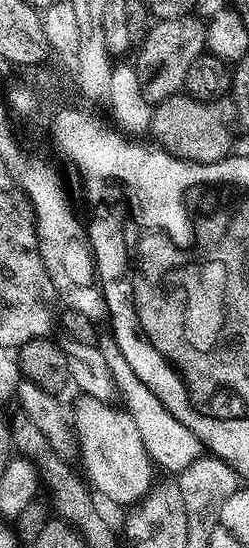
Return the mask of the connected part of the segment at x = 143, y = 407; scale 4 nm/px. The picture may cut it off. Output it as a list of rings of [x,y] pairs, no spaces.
[[[102,332],[97,335],[96,346],[102,350],[104,359],[107,360],[117,397],[122,397],[121,405],[136,424],[144,448],[147,450],[147,456],[150,457],[153,465],[158,468],[163,466],[166,470],[177,472],[188,468],[188,464],[192,464],[197,458],[203,457],[202,441],[192,432],[188,432],[188,428],[184,428],[184,424],[180,424],[176,420],[176,416],[172,416],[172,412],[168,412],[168,408],[164,408],[160,404],[160,400],[156,400],[156,396],[148,388],[148,384],[144,384],[136,376],[136,372],[132,372],[132,364],[128,364],[128,360],[124,360],[124,352],[120,352],[116,340],[109,333]]]

